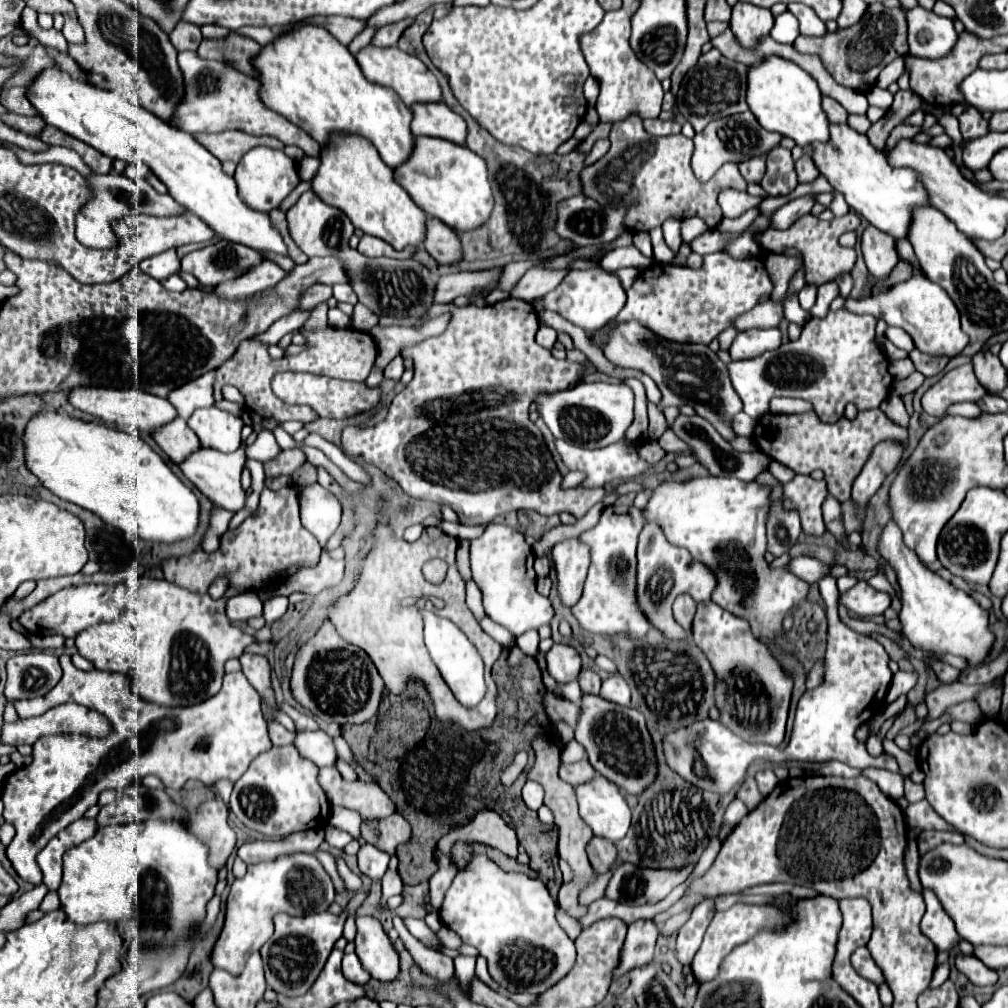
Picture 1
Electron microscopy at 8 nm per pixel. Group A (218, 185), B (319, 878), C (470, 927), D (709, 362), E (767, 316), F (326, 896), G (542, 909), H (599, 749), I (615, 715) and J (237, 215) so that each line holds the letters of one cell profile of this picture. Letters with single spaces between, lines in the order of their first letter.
A J
B F
C G
D
E
H I

